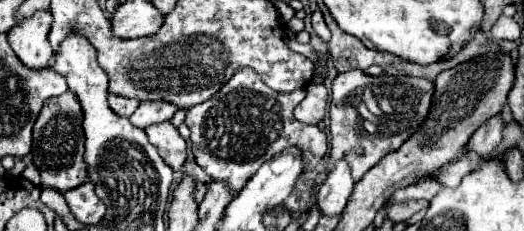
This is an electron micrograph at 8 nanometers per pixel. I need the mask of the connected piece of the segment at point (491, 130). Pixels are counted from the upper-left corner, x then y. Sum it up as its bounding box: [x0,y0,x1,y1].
[466,115,506,157]

